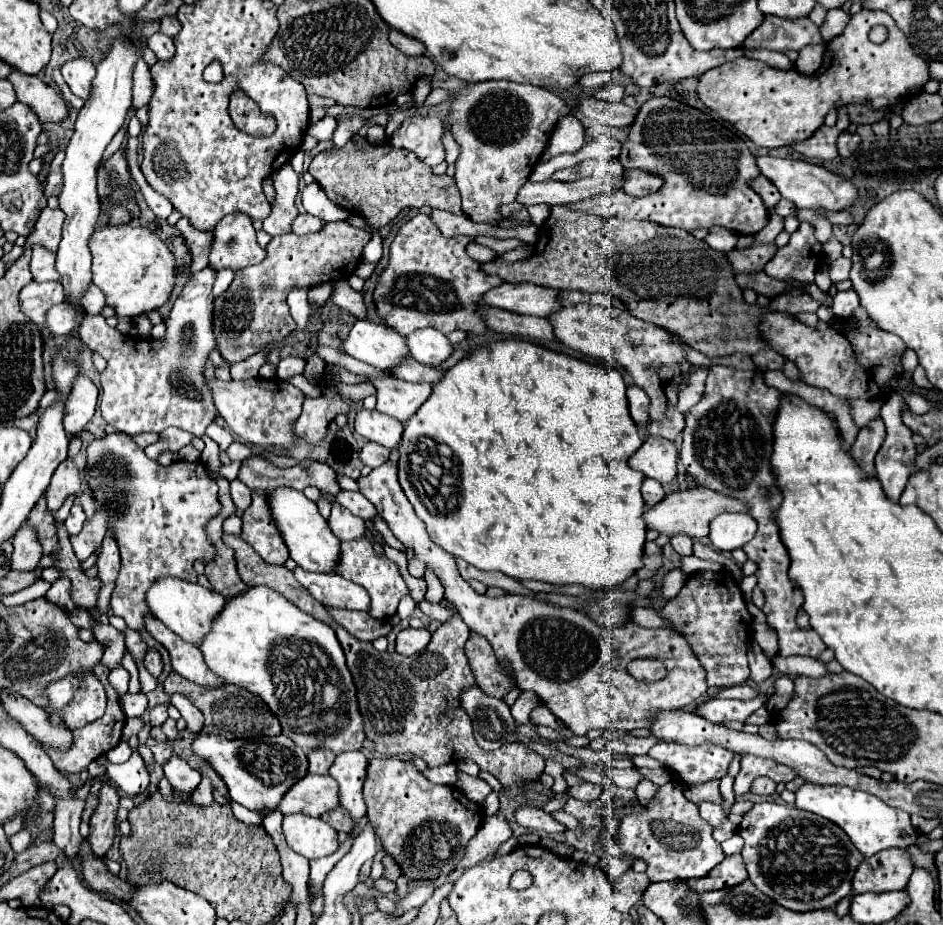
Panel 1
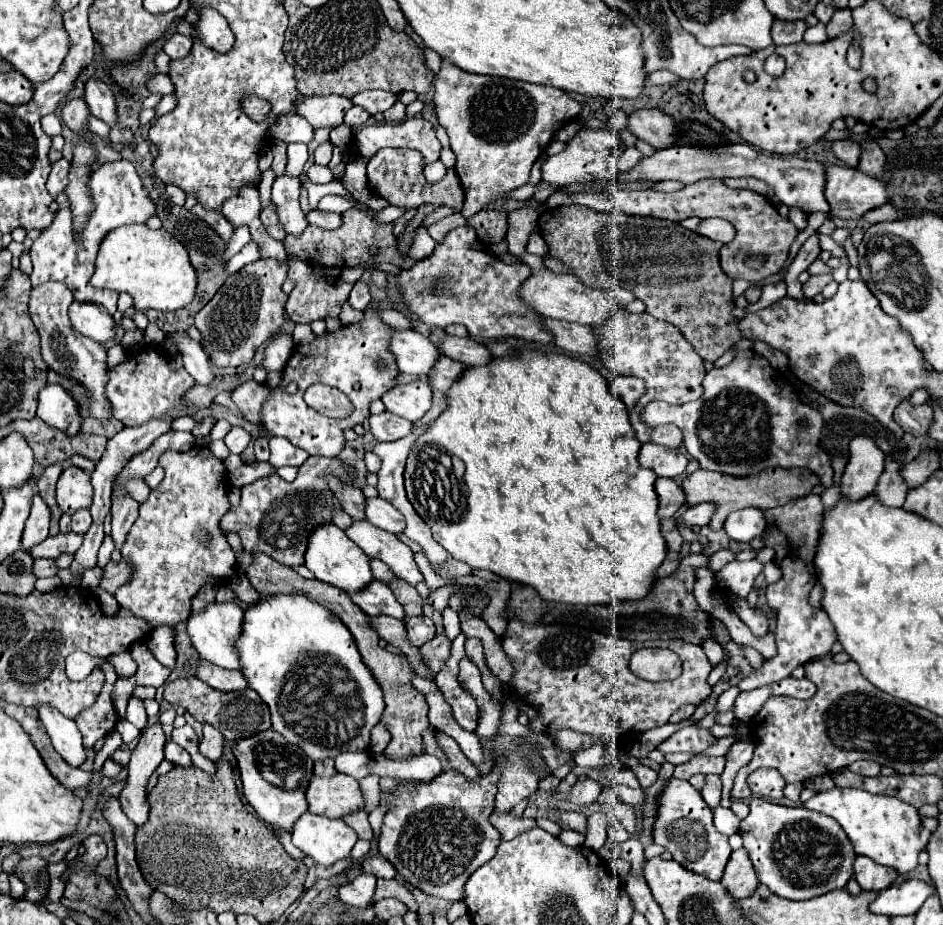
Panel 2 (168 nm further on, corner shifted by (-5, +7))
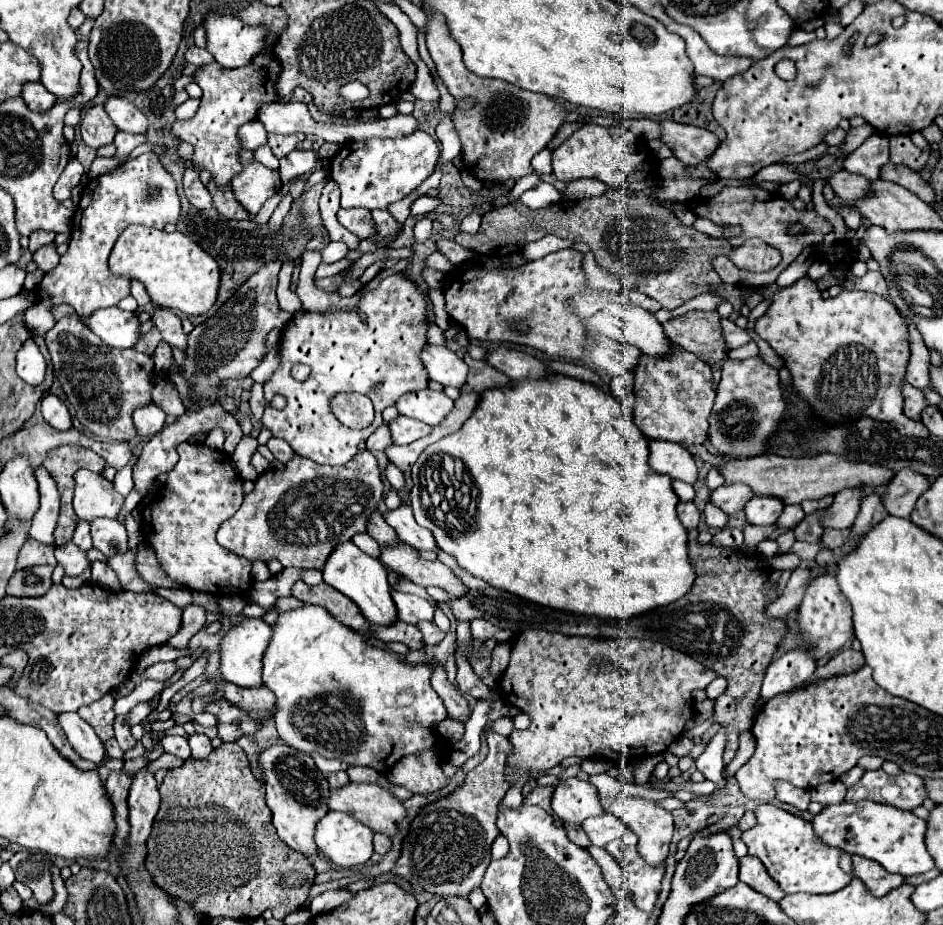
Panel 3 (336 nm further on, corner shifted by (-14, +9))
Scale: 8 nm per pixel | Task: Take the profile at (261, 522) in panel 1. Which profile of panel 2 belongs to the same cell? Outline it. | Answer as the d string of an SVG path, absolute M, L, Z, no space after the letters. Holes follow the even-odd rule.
M309 457L299 467L299 475L293 483L283 481L275 473L245 485L241 489L243 495L239 507L227 511L227 515L221 519L223 533L237 531L243 541L243 549L249 553L261 551L287 567L301 565L311 527L315 527L315 523L331 521L331 511L339 507L335 495L331 493L331 489L323 479L323 475L329 473L343 475L343 479L351 483L351 469L343 461L329 459L329 457Z

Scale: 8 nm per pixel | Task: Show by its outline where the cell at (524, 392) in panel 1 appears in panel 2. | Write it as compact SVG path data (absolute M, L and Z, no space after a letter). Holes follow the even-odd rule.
M517 349L511 355L493 357L487 365L465 369L455 379L451 389L445 393L445 399L447 399L447 407L443 409L443 413L431 423L431 427L425 433L417 437L417 441L411 447L411 453L407 457L407 467L405 467L405 491L419 517L431 527L435 541L453 559L463 561L473 569L487 569L505 579L529 585L537 589L537 593L547 601L597 605L597 603L615 603L625 599L639 599L641 595L647 595L651 583L655 581L655 569L663 563L667 555L665 539L661 537L659 531L657 495L653 487L657 475L649 469L639 467L637 453L641 449L641 443L631 427L627 407L623 401L615 397L607 379L597 369L593 369L585 361L565 357L559 353L545 353L539 349ZM453 461L461 461L465 465L465 471L457 473ZM431 485L435 485L439 493L445 493L445 499L443 497L437 499L435 489Z

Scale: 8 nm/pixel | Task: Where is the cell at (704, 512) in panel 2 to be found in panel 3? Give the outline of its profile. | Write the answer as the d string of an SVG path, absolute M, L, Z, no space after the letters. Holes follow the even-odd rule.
M724 483L712 493L710 501L728 515L734 515L752 499L752 495L754 495L752 489L744 483Z

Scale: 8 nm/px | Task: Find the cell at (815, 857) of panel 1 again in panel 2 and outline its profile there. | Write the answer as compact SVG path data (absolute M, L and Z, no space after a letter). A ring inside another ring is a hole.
M753 797L749 807L751 813L739 827L743 847L749 851L759 881L775 895L793 901L813 899L833 889L843 889L853 877L857 853L835 819L805 807L775 805L763 797Z

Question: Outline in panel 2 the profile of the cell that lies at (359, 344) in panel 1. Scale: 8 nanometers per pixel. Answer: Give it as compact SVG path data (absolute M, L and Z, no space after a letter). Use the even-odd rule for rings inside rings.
M393 329L389 351L401 373L429 375L435 359L439 357L437 347L413 329Z

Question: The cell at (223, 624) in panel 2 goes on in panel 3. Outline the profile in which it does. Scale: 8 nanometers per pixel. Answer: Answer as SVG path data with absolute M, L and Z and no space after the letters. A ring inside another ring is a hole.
M246 619L244 623L232 627L222 643L222 677L238 687L244 689L252 689L252 687L262 687L262 657L264 651L268 649L268 643L272 639L272 629L268 623L264 623L262 619Z

